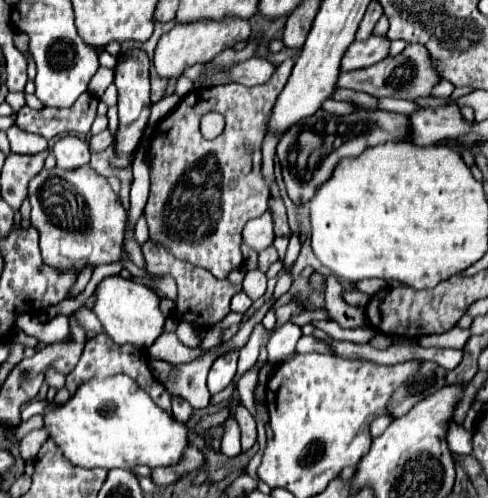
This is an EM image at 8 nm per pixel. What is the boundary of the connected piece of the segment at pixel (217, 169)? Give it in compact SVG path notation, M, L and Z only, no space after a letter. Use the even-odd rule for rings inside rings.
M285 59L275 69L273 77L267 83L257 87L229 83L221 87L193 89L189 95L185 95L185 99L181 99L177 109L169 117L165 117L153 131L151 149L149 149L151 191L149 191L149 201L145 205L149 237L169 247L169 251L175 253L177 259L199 265L217 279L227 279L227 275L233 269L243 265L243 255L239 249L241 231L249 219L261 217L267 211L269 187L265 185L261 175L261 143L267 131L273 105L279 93L283 91L293 65L295 65L295 59ZM209 111L217 111L225 117L225 129L213 141L203 139L199 131L199 121L203 113L209 113Z

